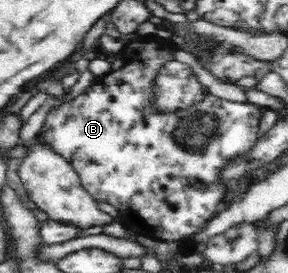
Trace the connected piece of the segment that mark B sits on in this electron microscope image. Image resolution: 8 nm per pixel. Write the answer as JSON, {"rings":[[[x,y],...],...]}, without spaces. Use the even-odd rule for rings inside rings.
{"rings":[[[135,34],[136,39],[132,39],[132,47],[136,47],[134,51],[135,59],[132,63],[132,69],[148,69],[148,71],[128,71],[130,67],[124,67],[123,65],[116,64],[114,70],[104,77],[95,78],[92,85],[86,89],[86,93],[74,97],[70,103],[64,103],[48,113],[46,115],[46,121],[42,125],[40,137],[47,144],[52,151],[55,151],[58,155],[64,157],[64,159],[72,164],[72,167],[78,172],[83,187],[94,196],[94,199],[98,201],[105,201],[113,205],[118,212],[118,221],[125,224],[125,227],[132,230],[134,234],[145,235],[149,238],[158,238],[161,241],[173,242],[182,241],[182,239],[188,238],[190,235],[194,235],[200,232],[208,220],[211,220],[220,210],[225,203],[227,189],[224,183],[223,170],[226,169],[231,162],[236,162],[242,159],[244,155],[248,155],[252,147],[256,145],[256,141],[262,136],[260,134],[260,118],[264,115],[265,111],[269,111],[267,107],[259,107],[258,103],[251,103],[250,100],[244,101],[228,101],[228,99],[222,99],[222,97],[216,97],[212,95],[210,91],[205,91],[205,94],[201,96],[200,100],[196,103],[188,105],[188,107],[176,109],[176,111],[161,111],[157,104],[154,102],[154,91],[157,85],[157,78],[159,71],[165,64],[174,60],[174,51],[177,51],[176,47],[170,43],[170,41],[160,41],[160,37],[150,37],[148,35]]]}

